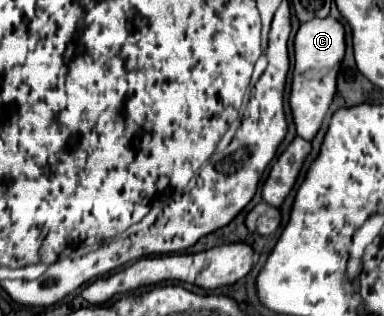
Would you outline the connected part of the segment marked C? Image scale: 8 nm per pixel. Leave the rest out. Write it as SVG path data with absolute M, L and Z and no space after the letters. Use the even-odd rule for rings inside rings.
M313 18L301 24L295 36L295 70L293 70L293 88L291 88L291 110L297 134L305 140L313 140L319 132L323 118L337 92L337 74L345 56L345 28L339 20Z

